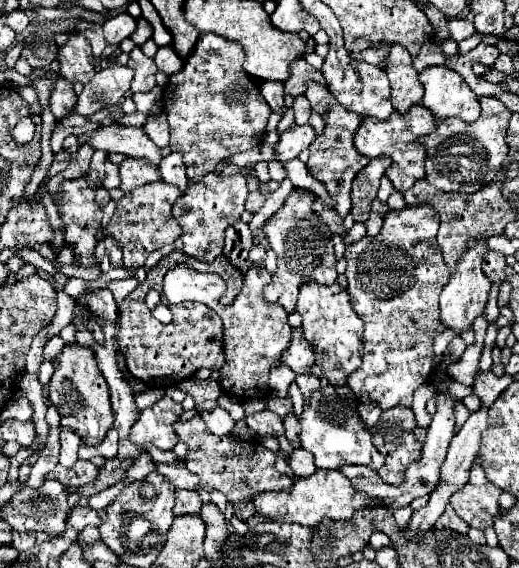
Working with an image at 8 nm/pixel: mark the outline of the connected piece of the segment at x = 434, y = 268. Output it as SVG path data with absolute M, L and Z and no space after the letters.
M415 204L405 206L403 210L391 210L383 228L377 236L365 236L357 242L345 244L345 260L347 260L347 292L351 296L351 304L359 318L365 322L363 332L363 364L355 370L347 384L355 392L361 402L375 400L383 410L395 406L411 406L413 392L427 384L435 370L435 352L433 340L437 334L445 332L445 324L441 322L441 314L437 308L437 296L445 280L449 278L449 268L443 260L441 246L437 242L437 212L431 206Z

